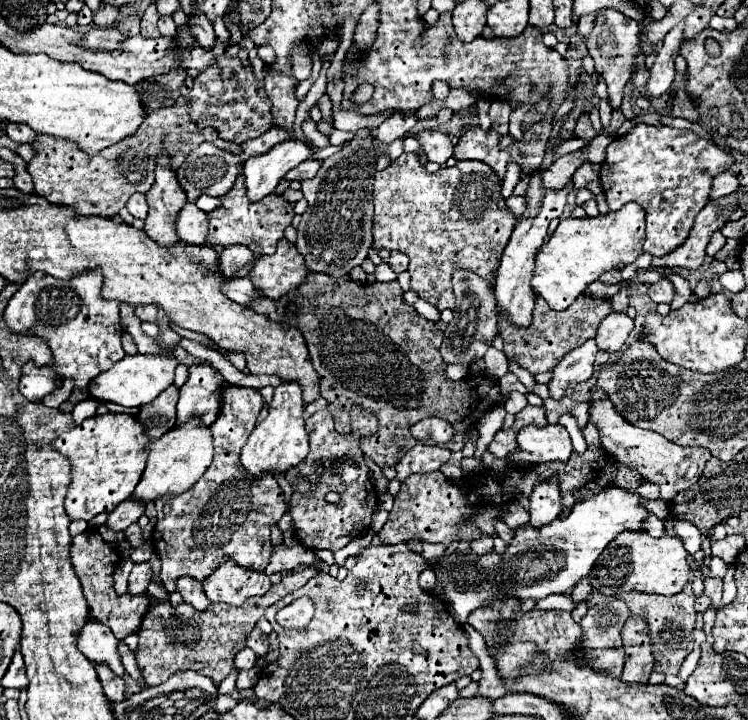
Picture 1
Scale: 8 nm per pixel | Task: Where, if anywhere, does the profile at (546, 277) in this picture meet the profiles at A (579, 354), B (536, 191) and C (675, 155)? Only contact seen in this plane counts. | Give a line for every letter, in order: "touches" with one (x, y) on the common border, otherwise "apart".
A: apart
B: apart
C: touches (644, 218)

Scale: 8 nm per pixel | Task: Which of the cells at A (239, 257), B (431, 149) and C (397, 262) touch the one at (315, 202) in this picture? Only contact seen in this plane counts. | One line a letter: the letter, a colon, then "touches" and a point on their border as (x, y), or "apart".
A: apart
B: apart
C: apart

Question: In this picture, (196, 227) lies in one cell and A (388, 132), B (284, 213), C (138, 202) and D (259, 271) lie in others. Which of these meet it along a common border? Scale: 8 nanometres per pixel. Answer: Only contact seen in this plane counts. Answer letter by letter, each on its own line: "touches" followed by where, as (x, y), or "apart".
A: apart
B: touches (208, 228)
C: apart
D: apart

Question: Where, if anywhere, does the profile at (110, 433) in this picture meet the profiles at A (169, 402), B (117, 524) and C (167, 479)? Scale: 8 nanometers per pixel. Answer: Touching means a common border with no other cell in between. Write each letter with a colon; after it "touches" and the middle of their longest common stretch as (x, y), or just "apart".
A: touches (144, 428)
B: touches (118, 504)
C: touches (144, 468)

